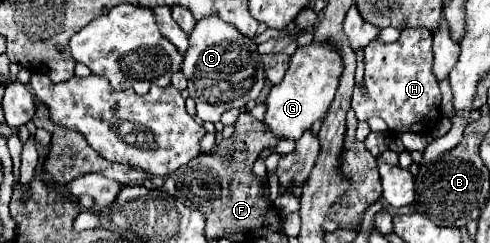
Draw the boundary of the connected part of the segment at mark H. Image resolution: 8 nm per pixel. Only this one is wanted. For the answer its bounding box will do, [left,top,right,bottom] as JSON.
[354,29,440,133]

